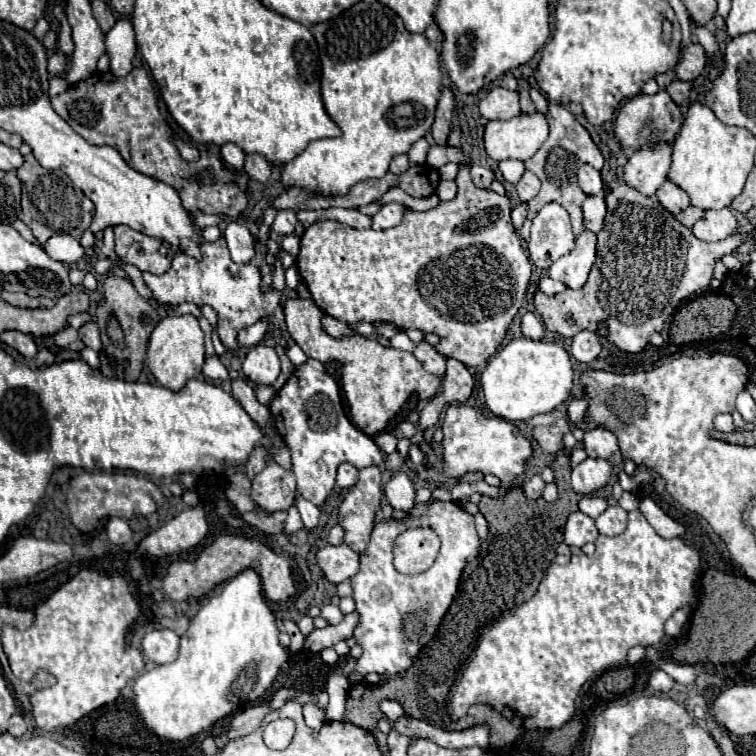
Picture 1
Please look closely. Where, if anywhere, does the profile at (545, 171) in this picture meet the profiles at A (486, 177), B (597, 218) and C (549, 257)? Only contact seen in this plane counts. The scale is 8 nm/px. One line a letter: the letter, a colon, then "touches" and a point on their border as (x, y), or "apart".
A: apart
B: touches (582, 211)
C: touches (564, 209)

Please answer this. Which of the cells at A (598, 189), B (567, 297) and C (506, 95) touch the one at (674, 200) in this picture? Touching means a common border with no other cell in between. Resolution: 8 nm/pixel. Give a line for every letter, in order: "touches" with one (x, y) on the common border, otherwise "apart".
A: apart
B: touches (664, 206)
C: apart

